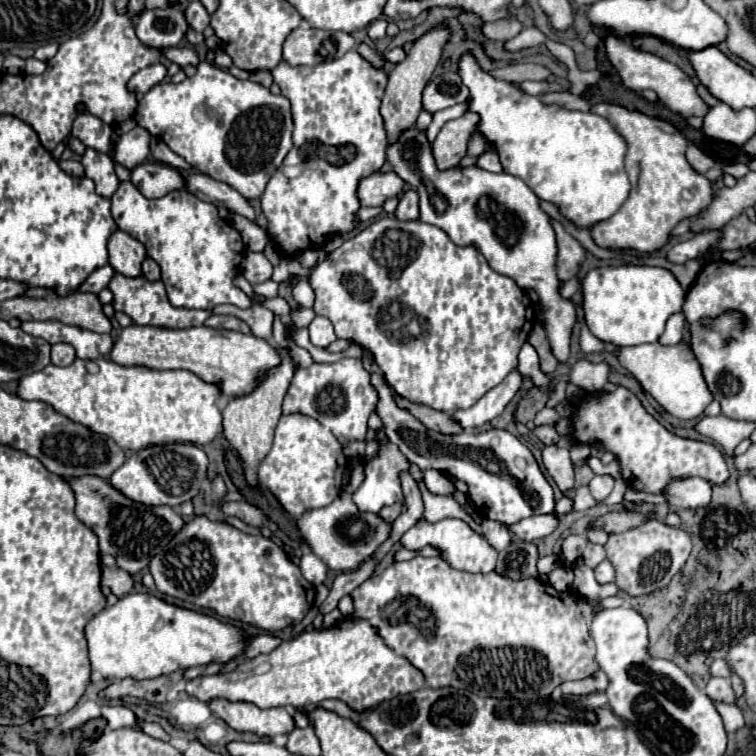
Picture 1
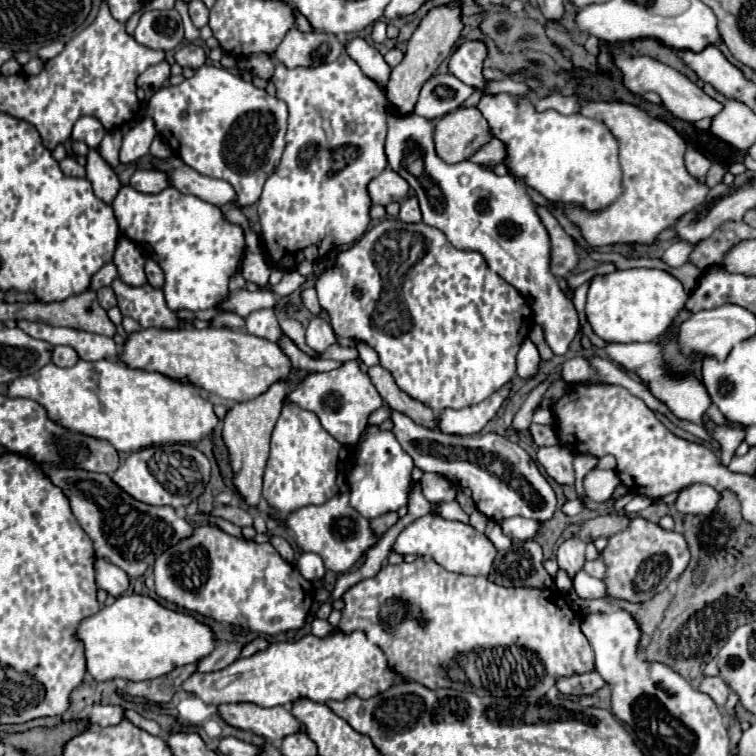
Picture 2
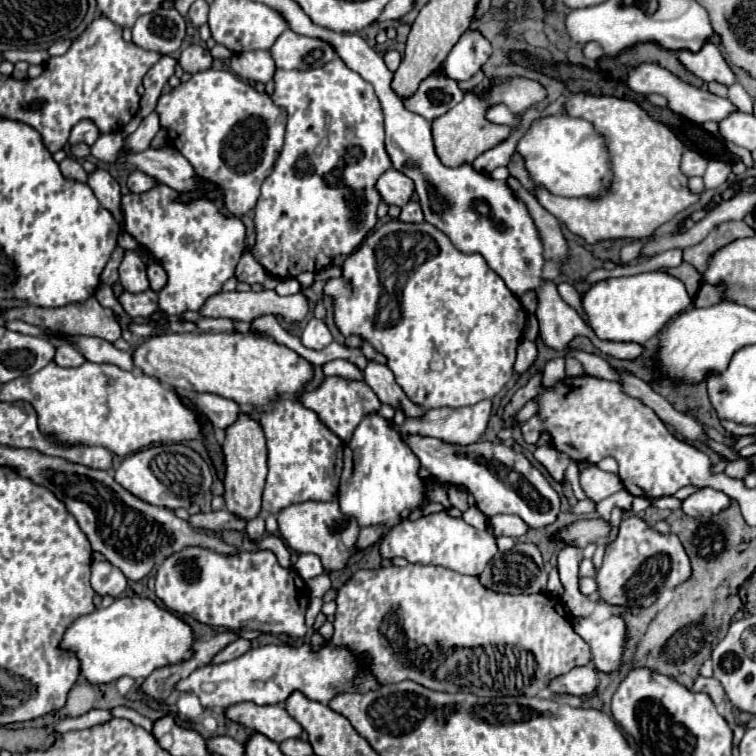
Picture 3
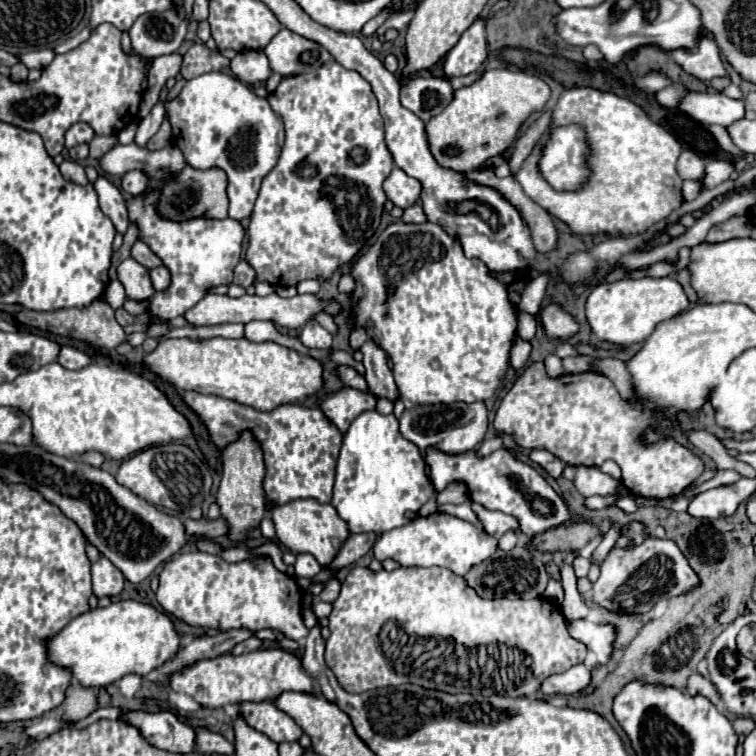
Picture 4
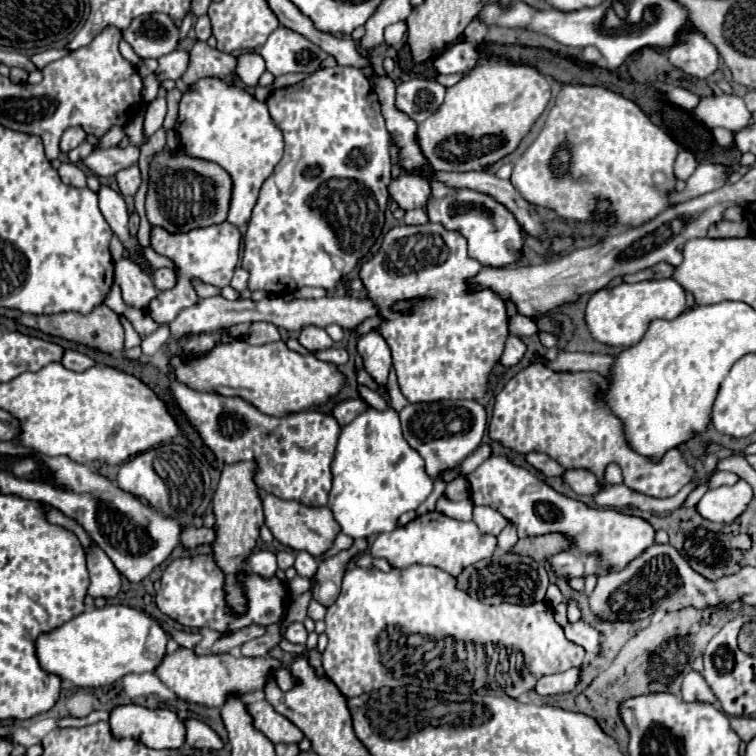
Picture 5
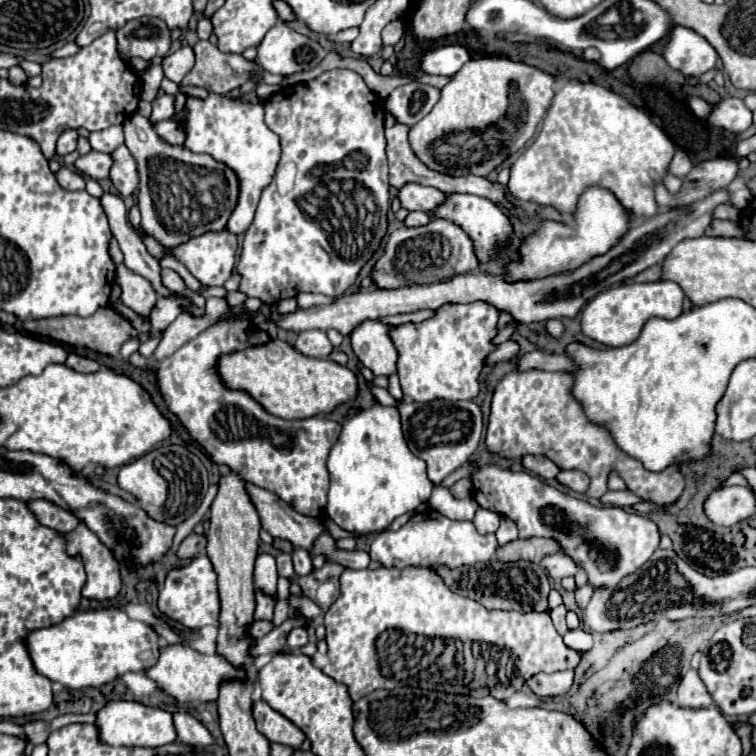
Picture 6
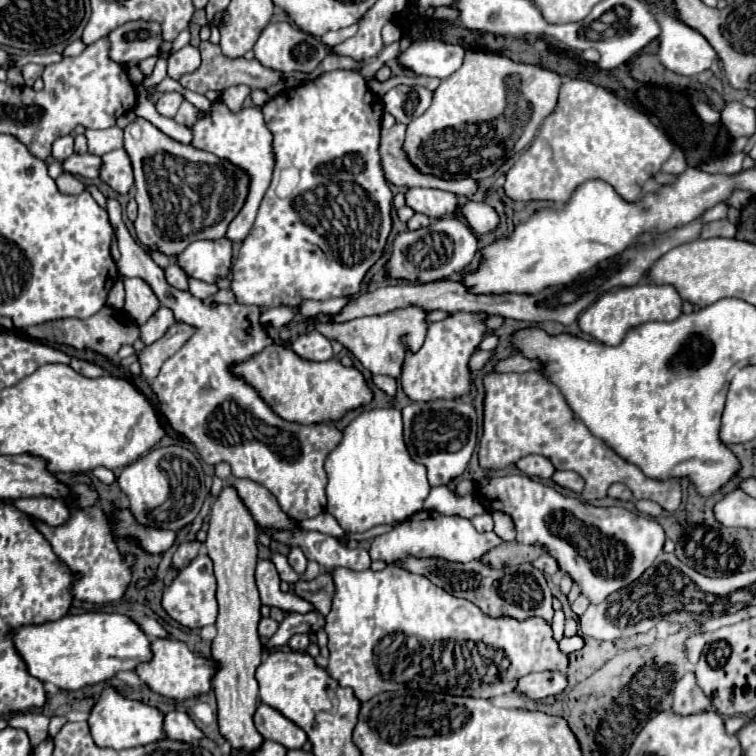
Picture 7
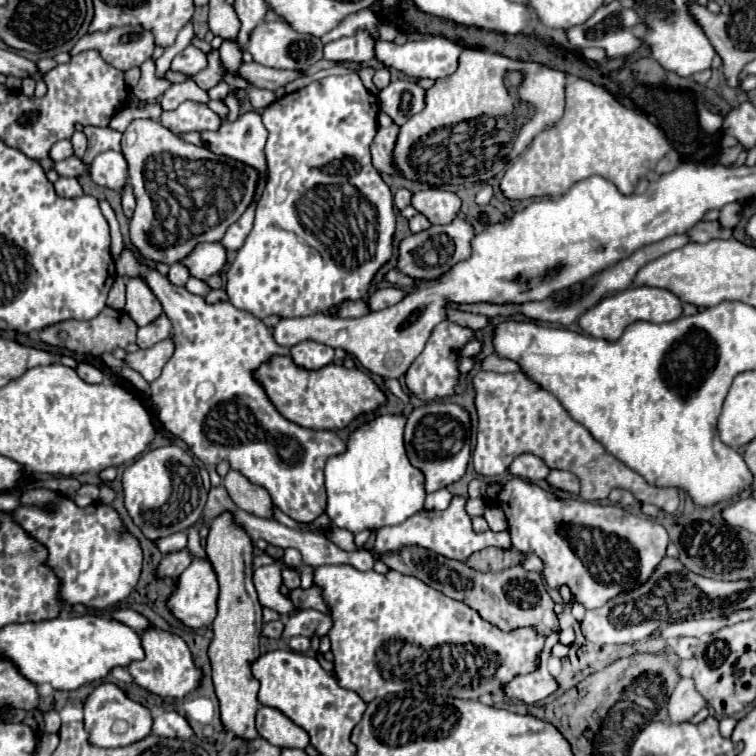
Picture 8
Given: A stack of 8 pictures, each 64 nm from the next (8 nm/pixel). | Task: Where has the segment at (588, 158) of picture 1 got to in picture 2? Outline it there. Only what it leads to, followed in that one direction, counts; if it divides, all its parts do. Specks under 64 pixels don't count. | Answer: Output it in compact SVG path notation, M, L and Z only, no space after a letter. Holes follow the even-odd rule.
M466 42L450 58L450 72L464 84L482 92L488 88L488 80L482 74L484 58L486 58L486 46L482 42ZM488 94L476 108L490 126L490 134L504 142L508 172L540 192L550 202L576 206L586 212L600 212L612 206L624 192L614 134L596 118L582 114L564 116L556 110L538 112L530 98L514 94Z

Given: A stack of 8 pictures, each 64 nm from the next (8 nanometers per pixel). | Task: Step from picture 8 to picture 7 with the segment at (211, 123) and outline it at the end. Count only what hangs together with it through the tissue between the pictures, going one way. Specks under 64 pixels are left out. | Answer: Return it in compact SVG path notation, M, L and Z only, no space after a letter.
M182 102L182 106L180 106L180 110L178 110L178 114L174 116L174 120L178 122L178 124L184 124L184 126L192 126L194 122L196 122L196 116L198 116L198 110L190 104L190 102Z

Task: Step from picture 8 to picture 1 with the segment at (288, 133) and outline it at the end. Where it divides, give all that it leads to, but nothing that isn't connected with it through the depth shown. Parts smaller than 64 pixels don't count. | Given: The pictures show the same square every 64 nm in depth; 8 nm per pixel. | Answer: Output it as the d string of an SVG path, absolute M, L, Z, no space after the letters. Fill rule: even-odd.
M350 50L338 60L320 62L316 66L288 66L288 62L282 60L272 70L272 76L292 104L294 148L284 158L278 174L268 180L262 194L262 212L266 214L268 230L276 236L282 254L290 256L290 252L298 254L306 248L322 246L330 234L346 234L354 228L354 214L360 208L356 186L364 176L374 174L386 160L386 130L380 116L380 100L388 84L388 74L372 66L356 50ZM290 168L300 168L300 172L294 174Z

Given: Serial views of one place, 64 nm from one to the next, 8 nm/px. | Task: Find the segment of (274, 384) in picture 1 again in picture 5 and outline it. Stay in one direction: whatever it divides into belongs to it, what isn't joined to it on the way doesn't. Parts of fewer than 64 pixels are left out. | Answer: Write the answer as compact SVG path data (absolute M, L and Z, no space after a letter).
M242 460L234 464L224 464L222 468L222 478L218 482L214 500L212 500L212 510L216 514L216 542L214 542L214 560L218 566L226 572L226 592L228 592L228 604L236 612L244 612L244 594L242 586L236 582L236 572L244 568L244 558L252 552L260 526L264 524L264 510L262 510L262 498L260 490L254 482L258 464L256 460Z

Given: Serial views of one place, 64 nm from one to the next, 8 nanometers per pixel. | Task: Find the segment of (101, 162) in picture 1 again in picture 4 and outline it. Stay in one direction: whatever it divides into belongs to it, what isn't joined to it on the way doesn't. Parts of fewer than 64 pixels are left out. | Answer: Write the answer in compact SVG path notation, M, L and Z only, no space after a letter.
M98 176L98 180L92 186L98 194L102 212L112 220L116 230L124 234L128 228L128 212L126 212L126 202L122 198L122 192L106 176Z

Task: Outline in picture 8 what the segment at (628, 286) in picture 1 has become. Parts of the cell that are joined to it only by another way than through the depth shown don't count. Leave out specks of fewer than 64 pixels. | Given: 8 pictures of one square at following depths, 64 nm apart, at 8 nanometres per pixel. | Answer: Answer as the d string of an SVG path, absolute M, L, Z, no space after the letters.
M634 286L628 290L622 290L618 294L612 294L608 298L602 298L594 308L586 310L580 316L580 328L594 338L608 338L610 342L616 342L616 338L622 336L626 326L638 320L646 322L670 322L682 316L682 302L676 294L664 288L652 288L652 286Z

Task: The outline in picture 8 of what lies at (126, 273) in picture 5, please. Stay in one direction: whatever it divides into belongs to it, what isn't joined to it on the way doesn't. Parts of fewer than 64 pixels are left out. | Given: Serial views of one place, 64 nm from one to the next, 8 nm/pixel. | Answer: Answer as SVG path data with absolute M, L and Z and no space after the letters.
M130 278L126 282L126 308L124 308L124 312L130 314L130 318L138 326L146 326L162 314L162 304L158 302L158 298L154 296L154 292L148 288L146 282L142 282L140 278Z

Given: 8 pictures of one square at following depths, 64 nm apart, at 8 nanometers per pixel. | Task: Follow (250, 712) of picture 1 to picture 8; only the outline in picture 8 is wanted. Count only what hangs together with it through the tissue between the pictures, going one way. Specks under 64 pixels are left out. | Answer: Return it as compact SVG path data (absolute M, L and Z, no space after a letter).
M262 706L256 712L256 730L262 738L280 748L306 748L310 742L308 734L300 726L296 726L280 710L268 706Z

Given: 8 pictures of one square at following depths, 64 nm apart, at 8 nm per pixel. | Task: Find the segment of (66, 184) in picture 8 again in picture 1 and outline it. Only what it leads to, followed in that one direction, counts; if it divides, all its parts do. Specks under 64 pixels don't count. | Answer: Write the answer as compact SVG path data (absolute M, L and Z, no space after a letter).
M60 160L60 168L70 176L84 176L84 168L78 160Z

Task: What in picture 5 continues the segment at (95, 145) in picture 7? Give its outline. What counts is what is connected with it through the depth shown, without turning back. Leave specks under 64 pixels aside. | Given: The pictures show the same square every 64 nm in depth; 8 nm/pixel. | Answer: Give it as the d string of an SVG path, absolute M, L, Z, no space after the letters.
M114 126L110 132L106 132L102 138L98 138L98 146L100 146L100 148L118 146L122 138L124 138L124 130L122 130L120 126Z

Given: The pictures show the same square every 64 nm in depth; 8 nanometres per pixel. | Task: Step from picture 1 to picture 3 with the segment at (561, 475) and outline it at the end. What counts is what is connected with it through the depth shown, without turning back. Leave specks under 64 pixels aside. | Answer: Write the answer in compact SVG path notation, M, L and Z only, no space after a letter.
M540 446L534 450L534 458L540 460L540 464L550 472L550 476L556 482L564 480L564 472L568 468L568 464L572 462L564 452L556 450L554 446Z

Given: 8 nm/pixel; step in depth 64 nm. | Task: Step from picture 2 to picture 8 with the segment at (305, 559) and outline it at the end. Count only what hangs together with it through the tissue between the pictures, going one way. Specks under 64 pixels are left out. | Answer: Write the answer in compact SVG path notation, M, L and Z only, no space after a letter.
M286 548L284 550L284 564L286 566L290 566L290 568L296 568L296 570L300 570L302 566L304 566L304 562L302 562L302 554L296 550L296 548Z

